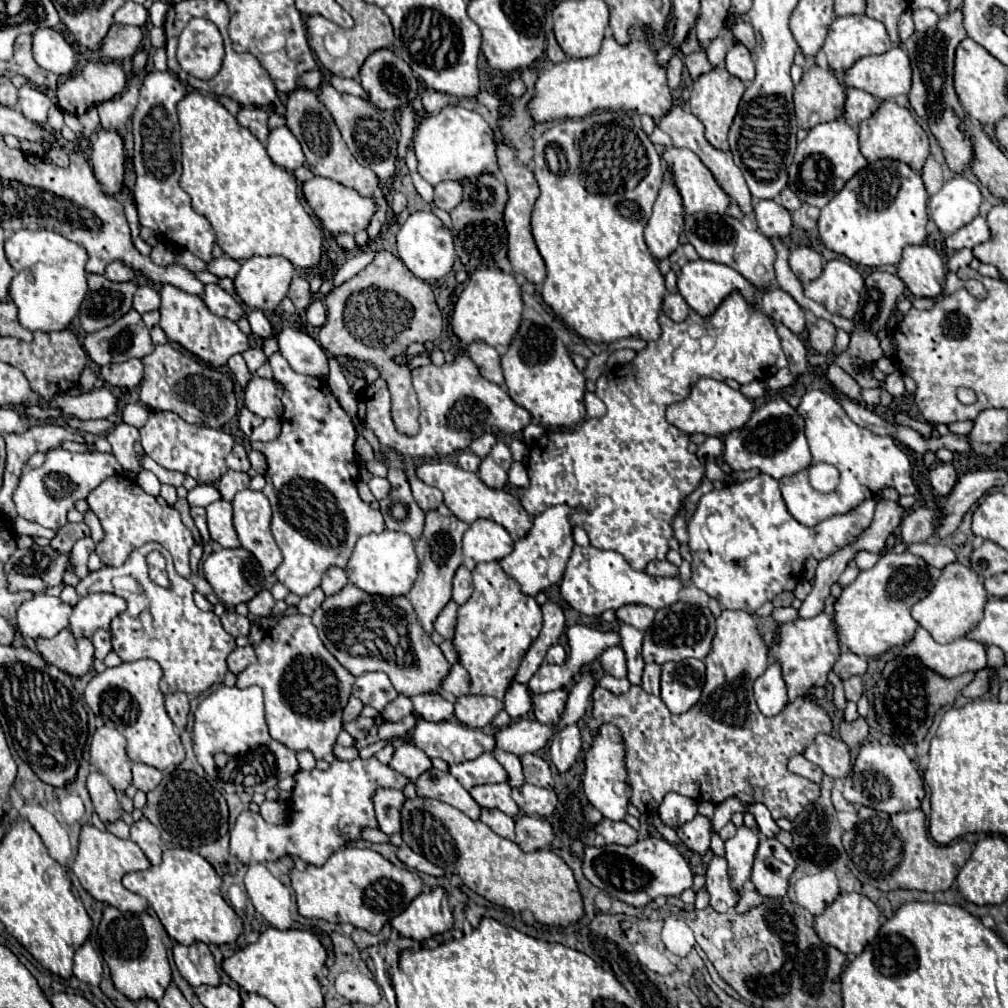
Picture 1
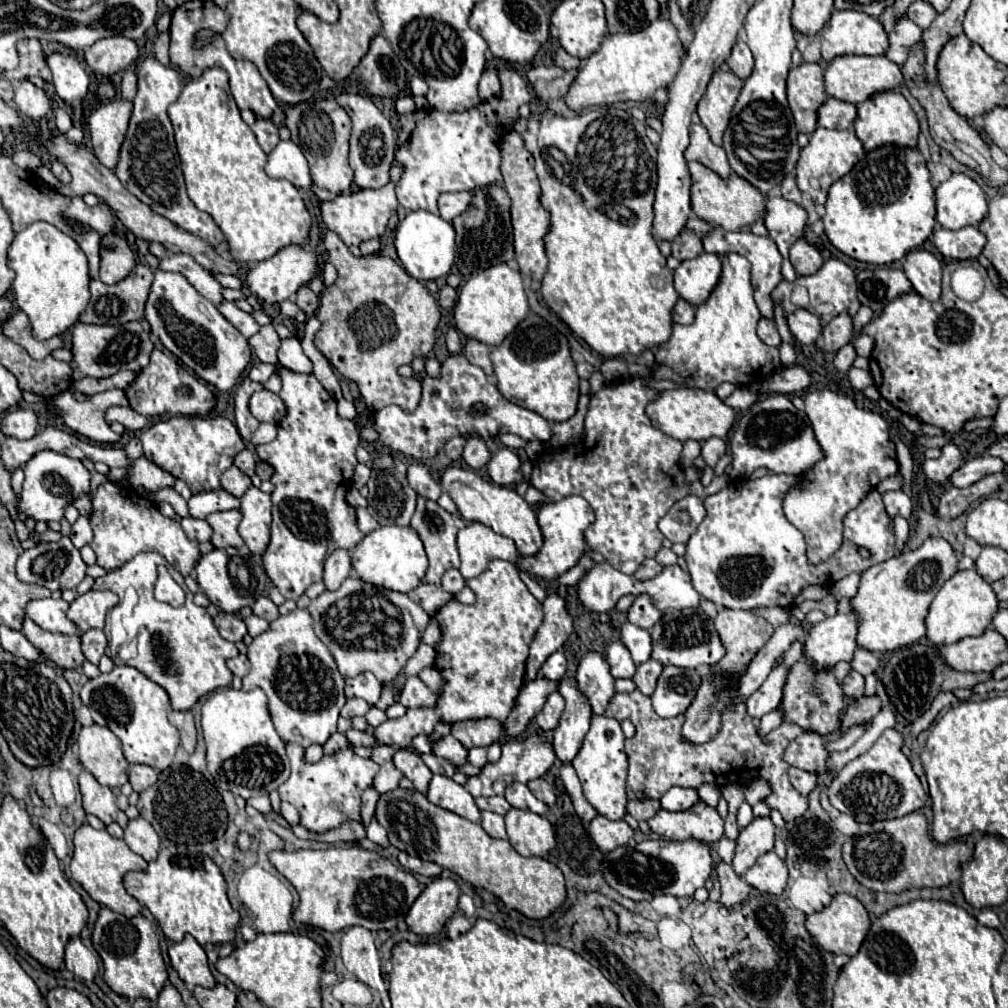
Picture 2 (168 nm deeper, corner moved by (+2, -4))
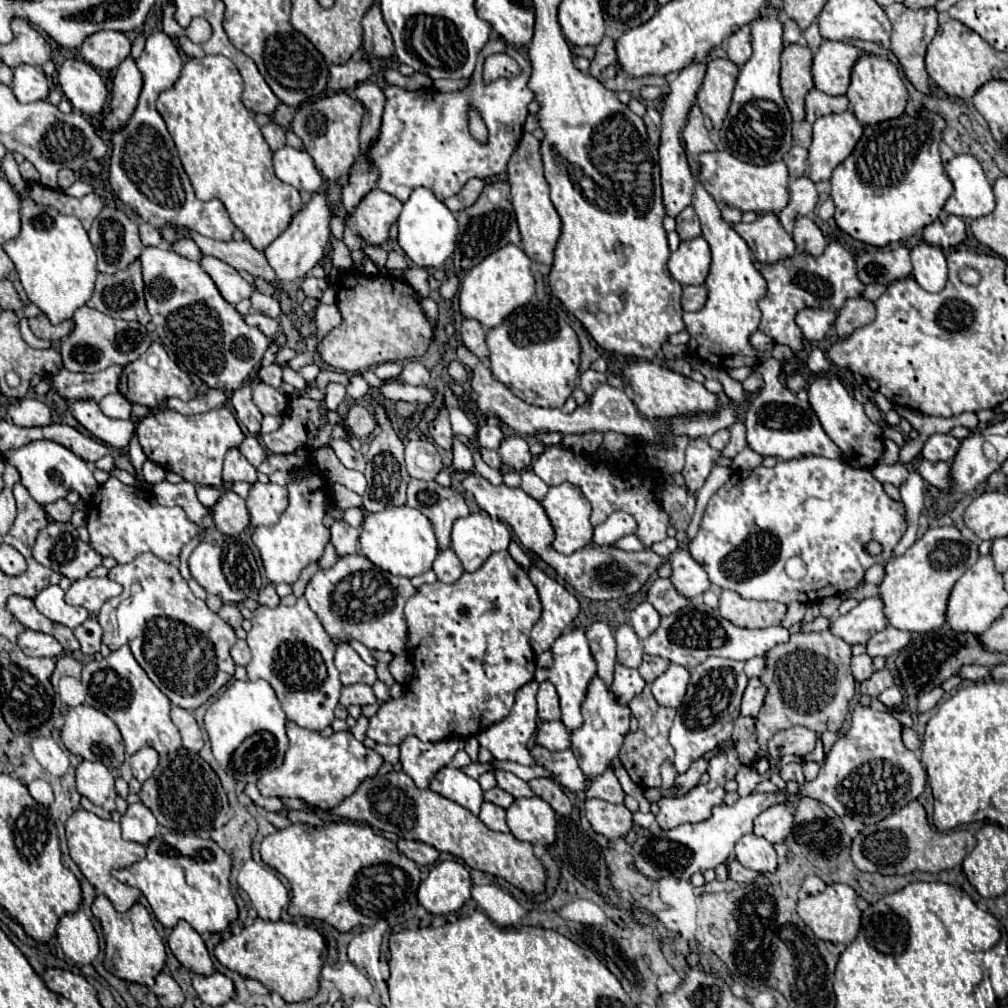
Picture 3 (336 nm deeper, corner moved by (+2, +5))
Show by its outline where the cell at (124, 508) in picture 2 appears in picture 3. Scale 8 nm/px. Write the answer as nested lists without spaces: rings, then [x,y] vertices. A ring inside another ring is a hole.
[[[114,477],[102,483],[90,499],[86,527],[90,531],[90,545],[102,557],[114,557],[118,563],[130,563],[140,553],[154,553],[158,559],[172,563],[182,547],[200,533],[200,525],[192,523],[182,507],[162,507],[152,491],[124,485]]]

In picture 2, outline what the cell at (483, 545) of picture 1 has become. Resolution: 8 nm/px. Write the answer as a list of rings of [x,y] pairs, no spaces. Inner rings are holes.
[[[472,522],[458,532],[458,552],[460,552],[460,572],[462,576],[474,578],[482,574],[490,560],[500,558],[512,562],[518,552],[510,538],[496,534],[492,528]]]

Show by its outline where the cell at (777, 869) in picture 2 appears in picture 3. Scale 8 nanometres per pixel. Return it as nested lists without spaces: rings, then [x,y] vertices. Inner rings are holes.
[[[754,833],[744,835],[736,843],[734,855],[744,867],[760,871],[760,873],[774,873],[778,867],[778,863],[776,863],[778,857],[776,857],[772,843],[766,841],[764,837],[756,837]]]

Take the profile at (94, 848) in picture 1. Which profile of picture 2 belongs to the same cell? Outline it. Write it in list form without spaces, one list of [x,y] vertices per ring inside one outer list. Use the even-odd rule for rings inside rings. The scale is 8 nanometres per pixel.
[[[82,824],[74,834],[74,856],[70,862],[72,878],[92,896],[92,900],[126,918],[138,916],[142,906],[124,890],[122,876],[130,870],[144,870],[146,866],[148,862],[142,856],[134,854],[124,840],[112,838],[106,830],[94,830],[90,824]]]

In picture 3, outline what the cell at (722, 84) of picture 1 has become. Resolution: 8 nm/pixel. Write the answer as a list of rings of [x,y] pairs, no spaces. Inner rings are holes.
[[[712,59],[706,67],[706,77],[696,95],[696,101],[702,113],[710,117],[714,131],[722,127],[722,121],[728,113],[738,71],[740,69],[730,59]]]

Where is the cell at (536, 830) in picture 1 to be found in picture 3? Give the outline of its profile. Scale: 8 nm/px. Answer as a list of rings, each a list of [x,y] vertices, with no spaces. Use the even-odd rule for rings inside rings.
[[[540,797],[516,799],[506,809],[506,823],[520,841],[552,845],[556,839],[556,813]]]

